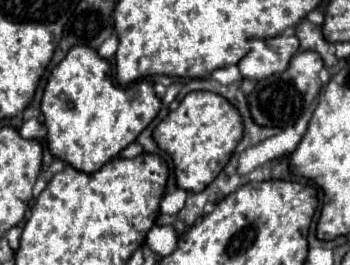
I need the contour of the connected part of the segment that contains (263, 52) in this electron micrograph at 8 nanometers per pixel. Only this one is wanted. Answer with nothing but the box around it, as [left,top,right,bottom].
[238,34,298,80]

